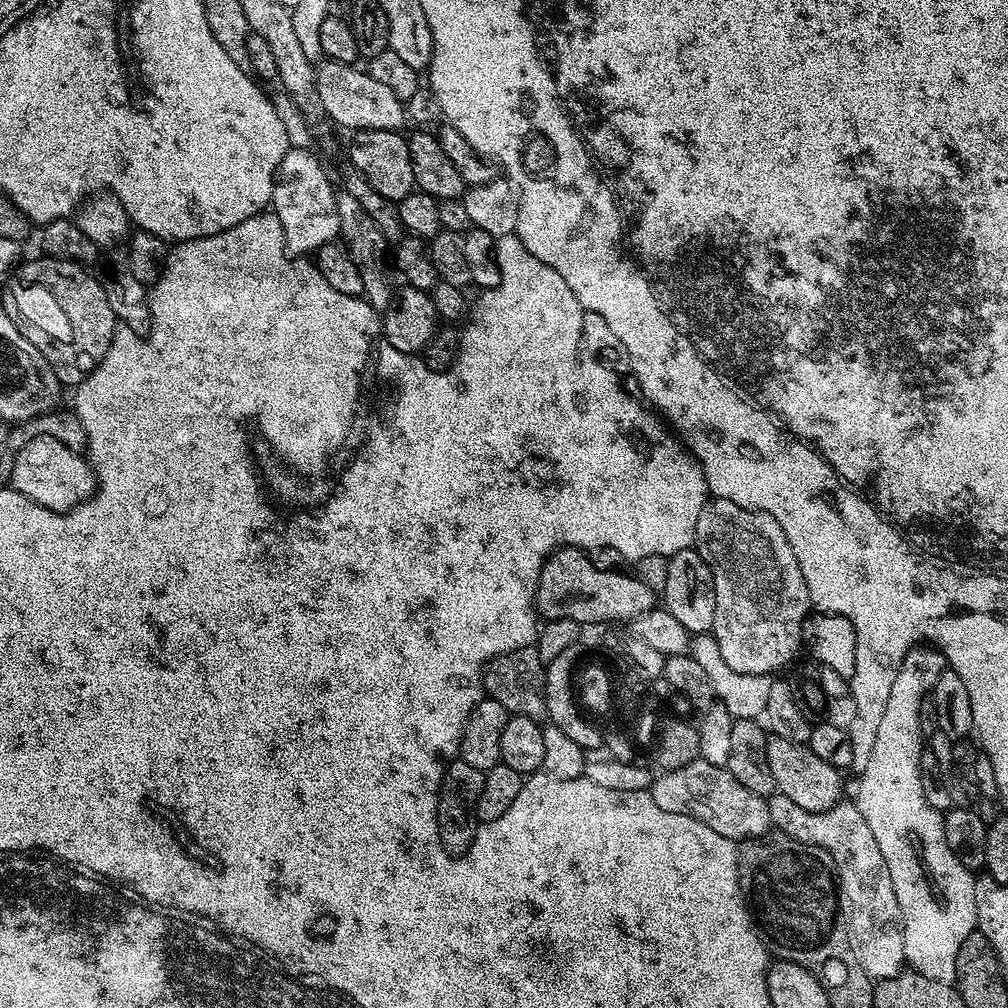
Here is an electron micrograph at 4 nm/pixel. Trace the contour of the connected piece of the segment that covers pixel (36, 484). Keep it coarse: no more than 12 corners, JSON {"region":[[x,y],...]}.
{"region":[[58,438],[15,453],[11,487],[69,512],[96,494],[96,472]]}

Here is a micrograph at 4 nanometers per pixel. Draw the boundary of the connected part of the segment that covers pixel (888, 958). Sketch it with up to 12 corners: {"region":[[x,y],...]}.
{"region":[[779,794],[768,819],[829,852],[838,908],[876,982],[906,964],[902,910],[856,803],[811,812]]}

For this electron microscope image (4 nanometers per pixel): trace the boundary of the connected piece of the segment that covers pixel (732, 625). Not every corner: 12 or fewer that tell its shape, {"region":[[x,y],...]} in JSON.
{"region":[[709,499],[696,553],[738,674],[801,651],[812,599],[778,522]]}

